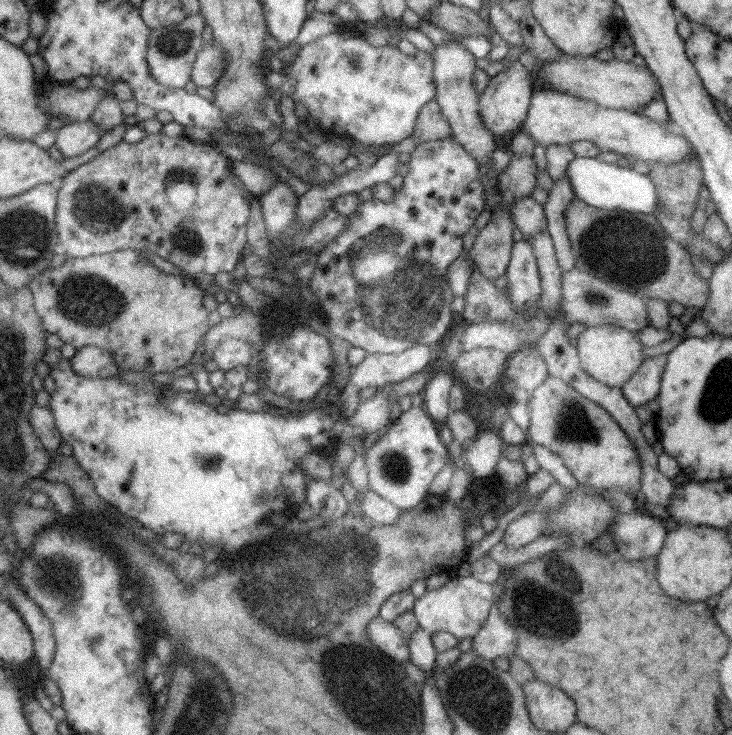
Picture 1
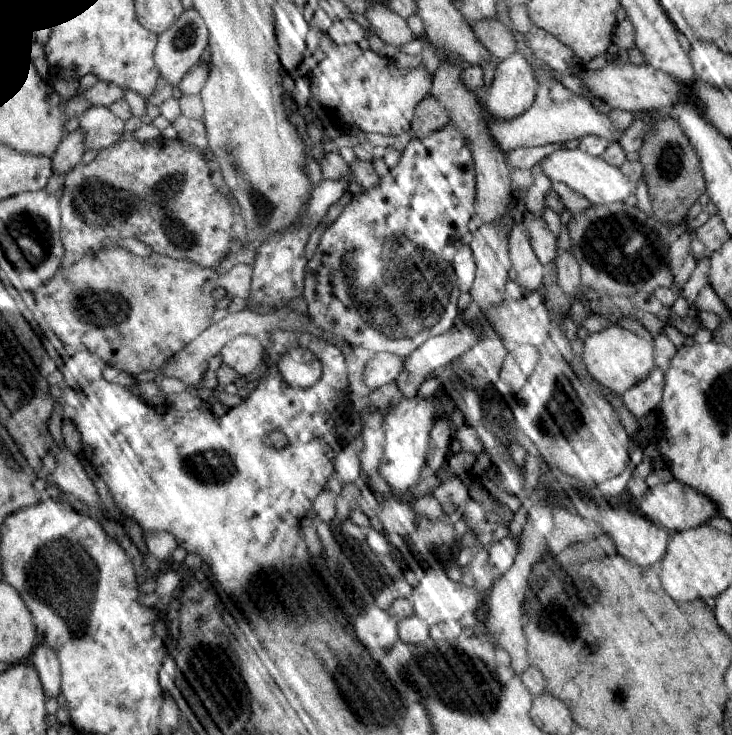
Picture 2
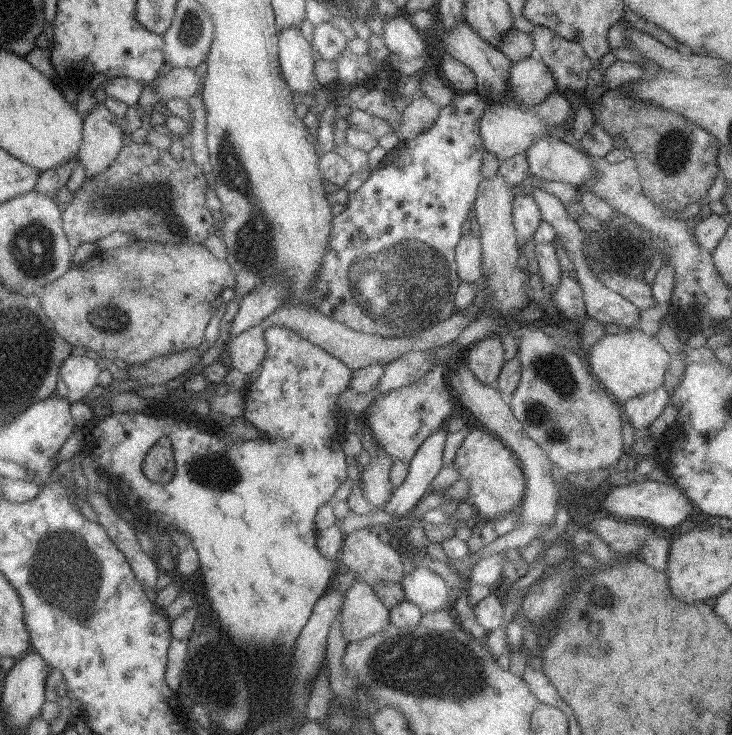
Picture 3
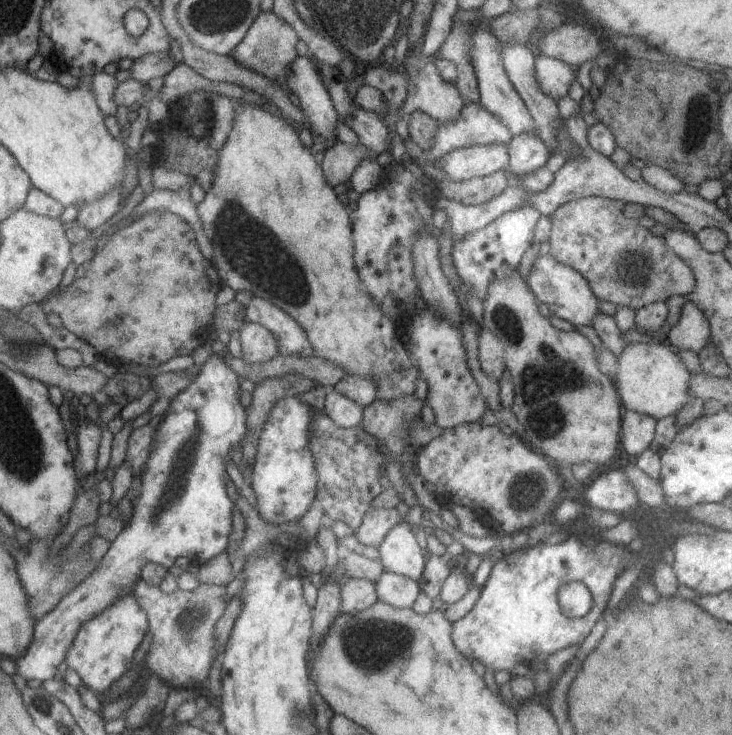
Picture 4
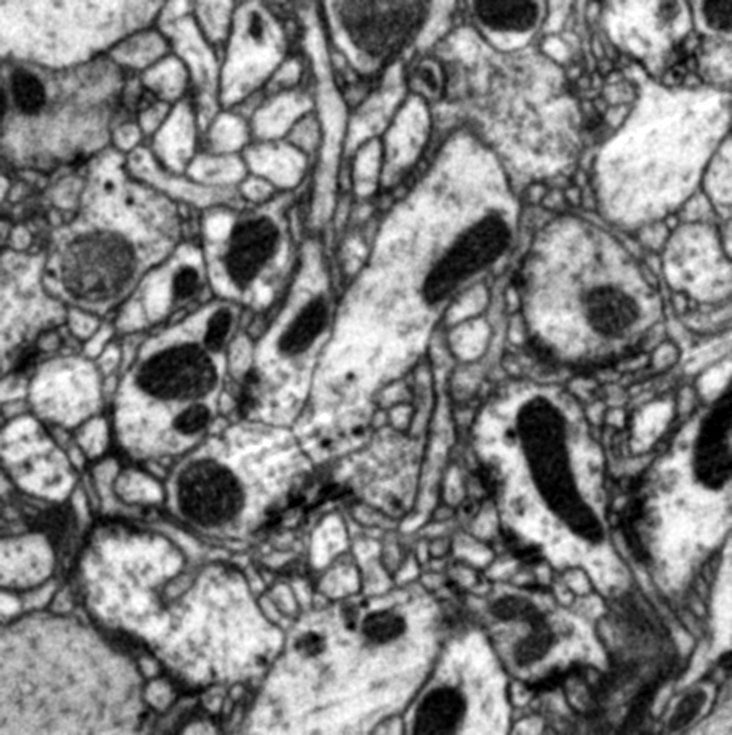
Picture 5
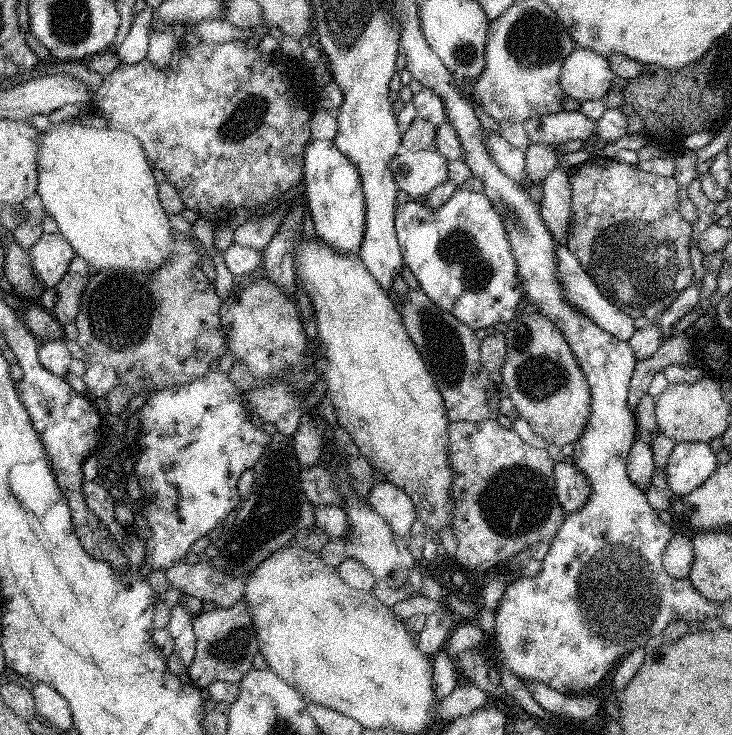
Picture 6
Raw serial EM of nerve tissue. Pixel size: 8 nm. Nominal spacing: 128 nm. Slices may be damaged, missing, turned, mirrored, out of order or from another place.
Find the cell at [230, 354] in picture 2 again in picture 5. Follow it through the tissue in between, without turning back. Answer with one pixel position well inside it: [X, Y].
[467, 341]

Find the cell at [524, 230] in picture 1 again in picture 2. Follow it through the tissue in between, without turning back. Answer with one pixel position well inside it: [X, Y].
[545, 244]

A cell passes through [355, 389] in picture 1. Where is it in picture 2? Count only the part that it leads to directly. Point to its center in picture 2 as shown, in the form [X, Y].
[383, 368]

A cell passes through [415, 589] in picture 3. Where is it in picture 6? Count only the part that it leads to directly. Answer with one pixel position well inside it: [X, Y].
[392, 503]

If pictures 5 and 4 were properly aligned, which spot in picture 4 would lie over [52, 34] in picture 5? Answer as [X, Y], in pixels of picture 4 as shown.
[679, 34]

